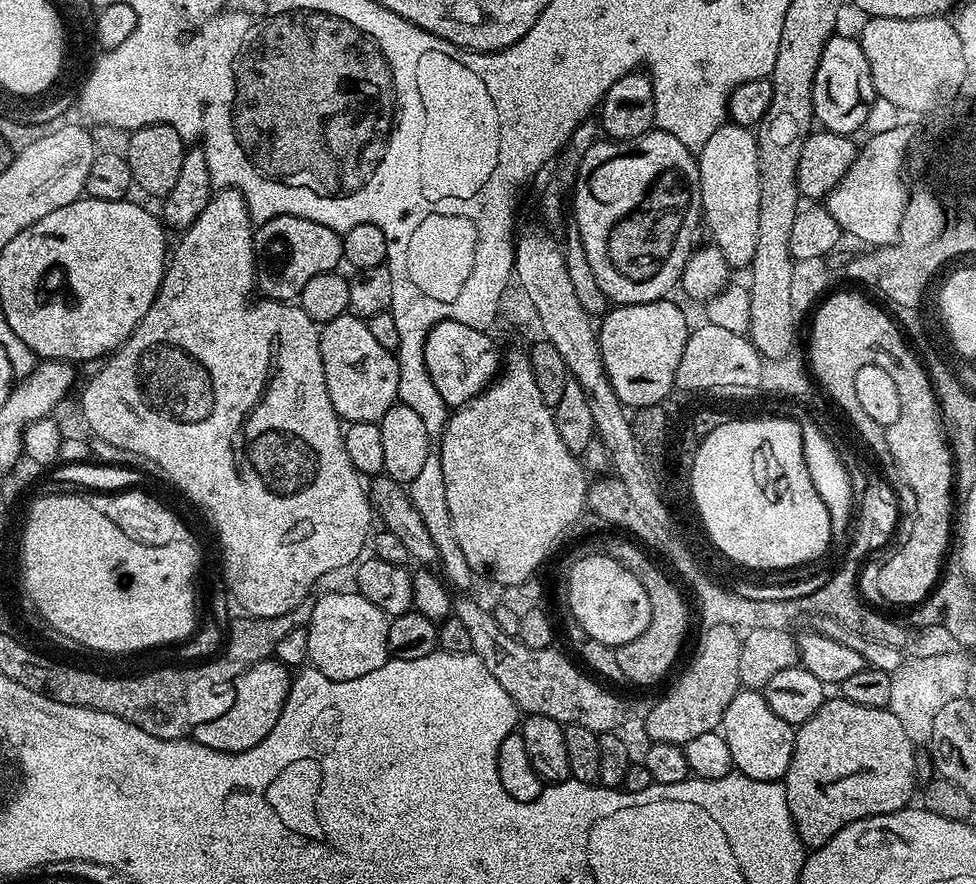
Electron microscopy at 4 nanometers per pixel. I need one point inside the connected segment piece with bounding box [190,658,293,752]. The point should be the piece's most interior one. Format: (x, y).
(261, 691)

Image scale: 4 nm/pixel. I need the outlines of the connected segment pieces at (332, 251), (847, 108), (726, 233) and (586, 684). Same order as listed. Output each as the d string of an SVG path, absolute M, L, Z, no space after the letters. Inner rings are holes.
M275 216L255 229L252 252L256 256L256 288L269 300L292 302L300 297L310 278L341 267L344 242L341 233L322 226L322 222L310 222L310 218L297 216Z
M841 34L832 35L822 50L822 58L818 62L818 74L814 82L814 98L812 99L813 109L818 110L818 120L825 129L830 132L837 132L839 136L852 136L860 127L869 123L874 112L874 105L878 97L874 78L870 74L870 62L866 62L866 54L862 50L859 39Z
M725 122L698 152L702 220L712 231L711 243L720 249L733 269L747 269L758 250L760 171L756 137L751 127Z
M457 599L454 614L466 625L466 630L470 633L472 655L480 659L482 666L486 666L490 674L494 674L498 686L502 686L502 690L510 694L521 713L529 716L542 714L565 726L586 726L597 734L617 727L616 723L620 720L619 698L614 693L607 692L603 688L605 685L589 675L576 660L577 665L570 657L556 652L555 647L526 646L519 638L506 634L506 630L498 626L491 611L487 612L482 605L475 604L472 600Z

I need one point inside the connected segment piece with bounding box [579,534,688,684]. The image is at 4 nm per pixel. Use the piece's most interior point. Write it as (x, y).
(646, 660)

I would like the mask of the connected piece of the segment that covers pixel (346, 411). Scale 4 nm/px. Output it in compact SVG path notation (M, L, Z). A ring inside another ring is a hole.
M345 314L320 328L322 366L326 370L326 390L341 421L378 422L397 403L400 361L370 334L361 317Z

